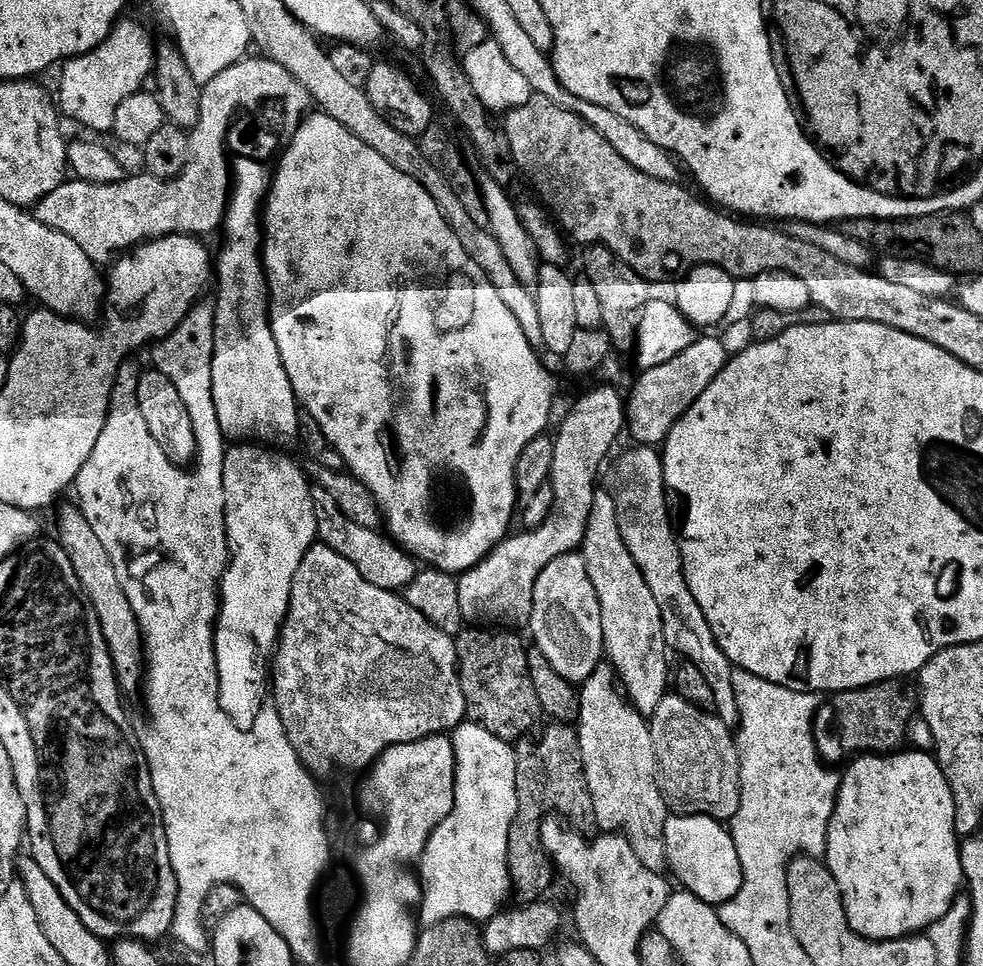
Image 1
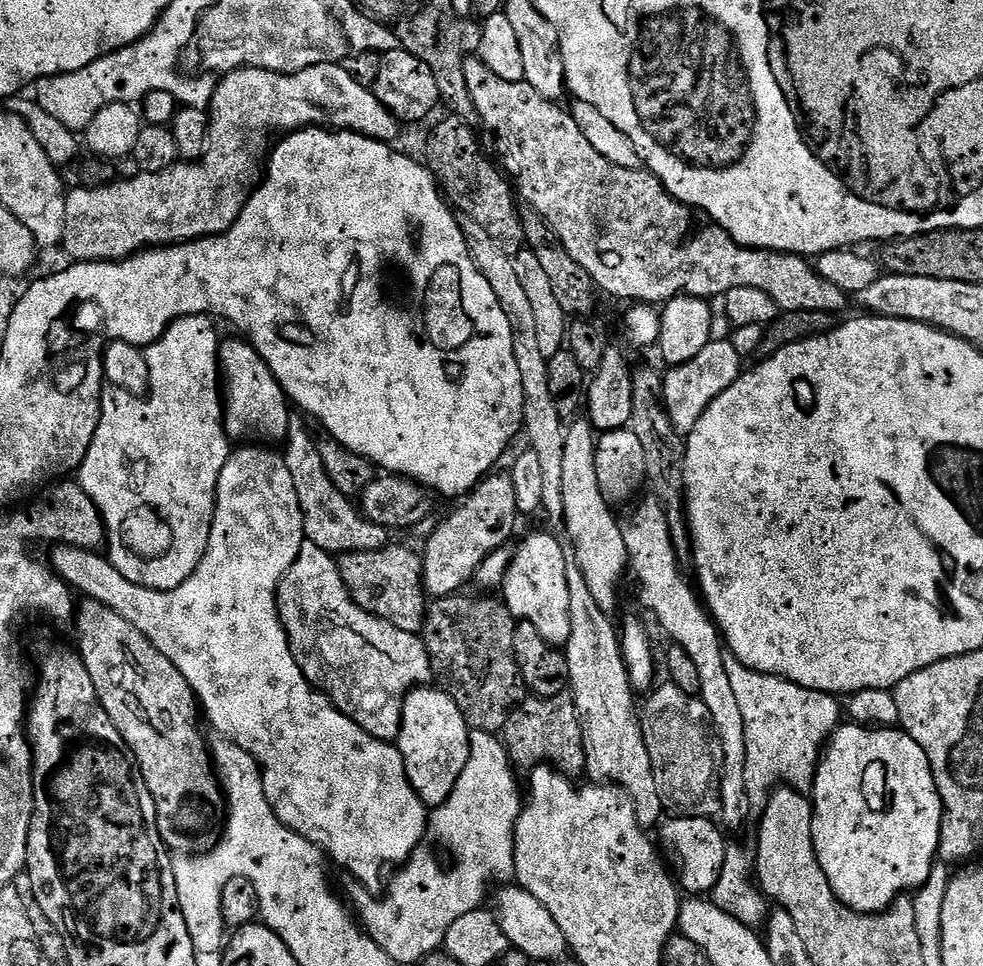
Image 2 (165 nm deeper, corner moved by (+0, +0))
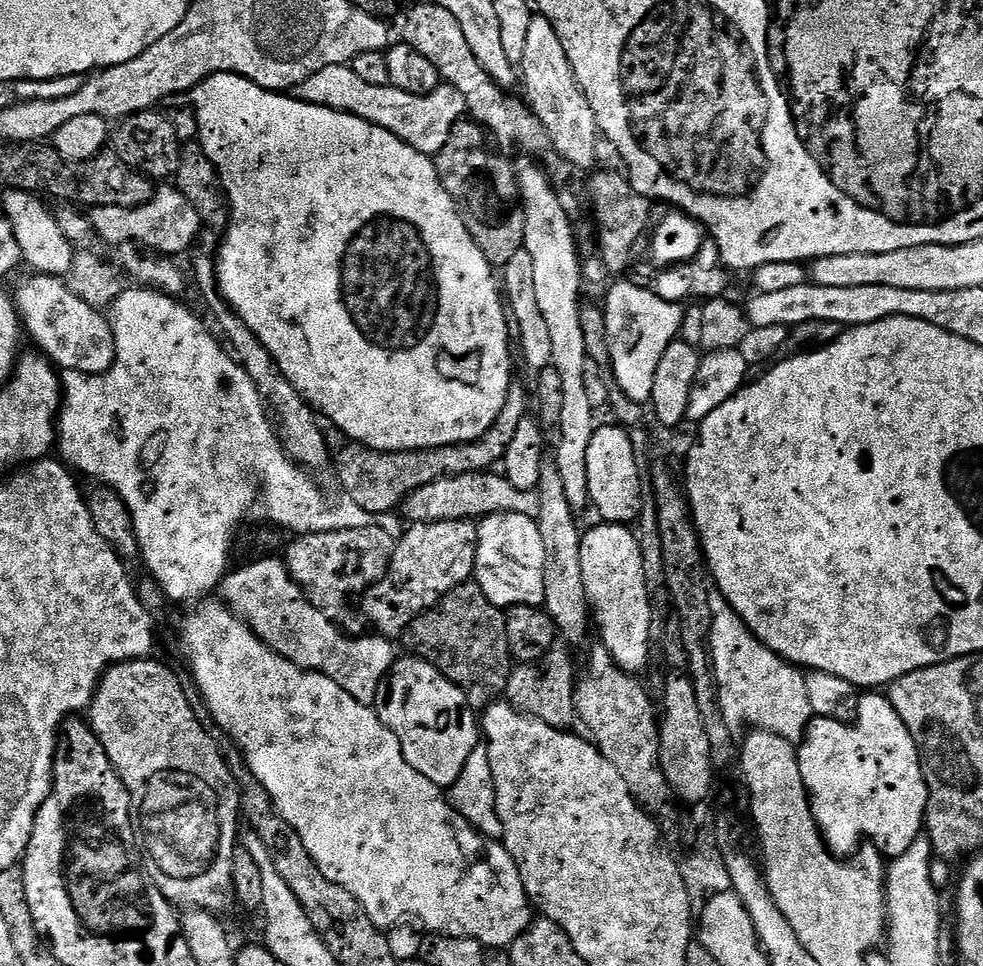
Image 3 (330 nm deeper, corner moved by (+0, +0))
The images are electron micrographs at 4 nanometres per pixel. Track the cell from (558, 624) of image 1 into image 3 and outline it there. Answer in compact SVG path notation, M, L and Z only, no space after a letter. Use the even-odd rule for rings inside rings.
M496 512L493 516L483 517L478 527L475 583L480 585L486 598L502 610L525 603L529 599L528 584L543 585L548 561L539 523L526 514Z

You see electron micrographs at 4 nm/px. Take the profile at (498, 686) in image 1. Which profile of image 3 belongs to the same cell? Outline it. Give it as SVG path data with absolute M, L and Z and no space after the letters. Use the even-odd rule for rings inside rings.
M475 582L459 584L450 594L446 594L433 608L428 608L409 626L406 641L415 655L432 664L446 679L454 682L466 694L466 698L477 710L483 710L489 704L499 701L508 691L508 679L512 677L514 657L506 630L507 615L498 606L486 598L486 594Z

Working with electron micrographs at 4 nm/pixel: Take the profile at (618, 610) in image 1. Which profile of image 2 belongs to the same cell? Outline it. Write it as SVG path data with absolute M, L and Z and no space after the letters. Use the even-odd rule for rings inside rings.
M580 418L567 429L564 438L564 457L562 458L562 502L564 518L562 527L572 539L570 552L575 567L579 568L594 602L605 610L612 610L616 604L616 595L620 592L620 583L624 580L624 571L630 568L624 530L621 521L611 512L610 503L603 496L595 470L598 436L587 419Z

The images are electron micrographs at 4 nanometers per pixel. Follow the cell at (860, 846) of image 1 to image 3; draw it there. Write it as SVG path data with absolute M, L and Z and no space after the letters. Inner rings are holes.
M884 694L861 695L858 700L859 704L860 709L856 712L856 724L843 724L844 720L840 718L813 719L798 748L800 773L802 774L804 788L808 791L808 802L812 805L812 819L816 821L816 826L820 829L820 835L824 837L824 843L840 858L851 857L861 847L859 844L863 836L869 836L877 844L873 844L877 849L898 848L896 850L905 850L922 836L922 829L925 827L928 814L928 787L924 781L924 766L920 763L920 751L916 749L916 740L910 734L910 730L906 730L902 718L898 718L898 710L894 710L894 706L888 700L887 695Z

